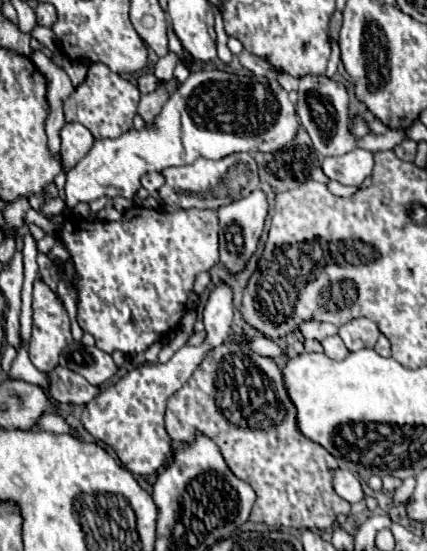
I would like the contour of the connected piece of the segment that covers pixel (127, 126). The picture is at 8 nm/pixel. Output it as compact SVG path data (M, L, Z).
M90 65L86 79L72 91L72 95L64 101L64 117L66 121L78 121L96 133L96 139L120 137L122 133L132 129L132 119L136 115L140 91L122 75L110 71L106 65Z

